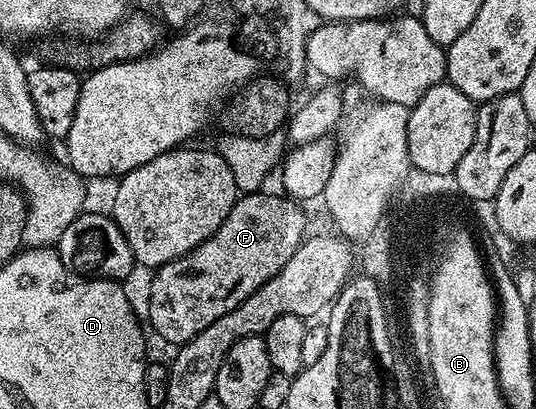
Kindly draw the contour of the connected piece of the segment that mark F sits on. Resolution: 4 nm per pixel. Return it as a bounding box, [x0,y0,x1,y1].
[147,190,307,346]

